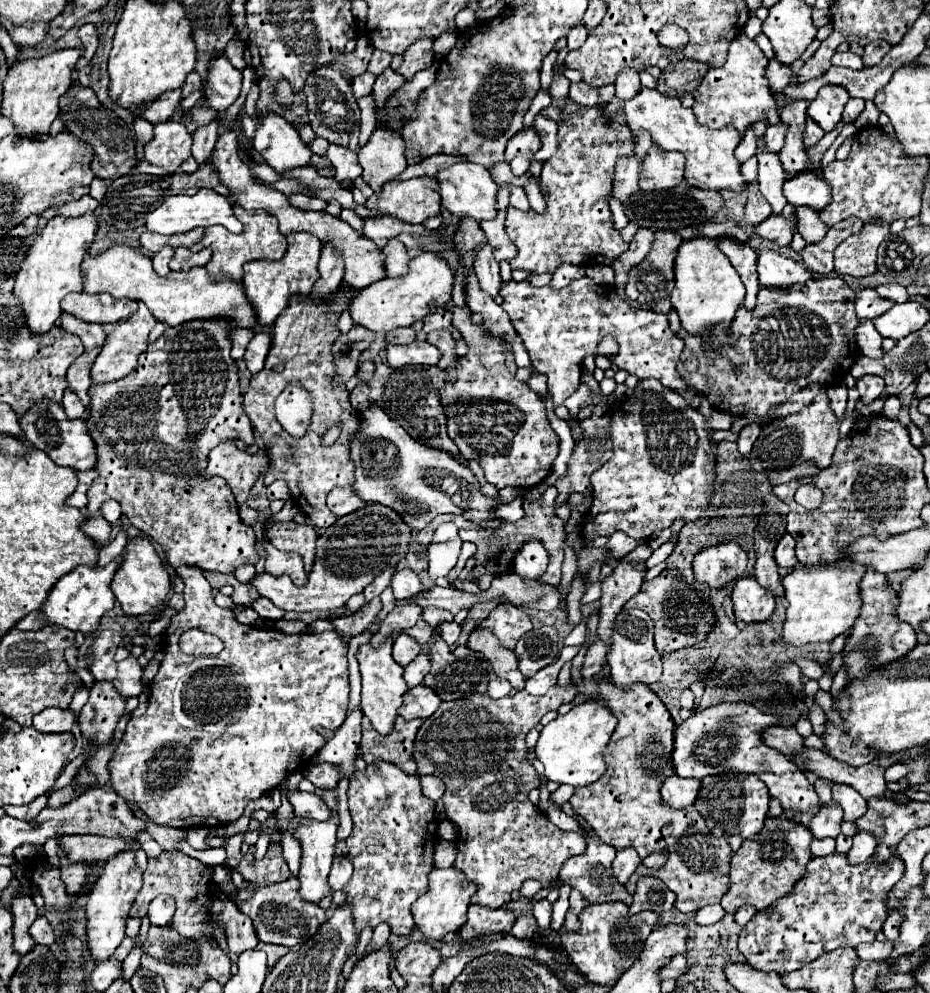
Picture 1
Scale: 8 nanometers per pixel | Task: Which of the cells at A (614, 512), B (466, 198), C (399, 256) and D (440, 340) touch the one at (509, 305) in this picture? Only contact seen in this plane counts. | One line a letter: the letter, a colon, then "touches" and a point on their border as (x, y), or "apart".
A: touches (660, 383)
B: apart
C: apart
D: apart

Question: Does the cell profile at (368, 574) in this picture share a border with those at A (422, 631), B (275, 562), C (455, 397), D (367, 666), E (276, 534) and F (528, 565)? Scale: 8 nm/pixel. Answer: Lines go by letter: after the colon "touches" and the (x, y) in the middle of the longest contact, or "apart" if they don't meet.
A: apart
B: touches (288, 577)
C: apart
D: apart
E: touches (315, 553)
F: apart

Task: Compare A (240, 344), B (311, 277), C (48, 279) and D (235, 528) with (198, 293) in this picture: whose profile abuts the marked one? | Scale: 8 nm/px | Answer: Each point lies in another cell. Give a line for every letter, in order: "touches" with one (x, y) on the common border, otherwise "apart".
A: touches (242, 328)
B: touches (251, 304)
C: touches (81, 272)
D: touches (202, 319)

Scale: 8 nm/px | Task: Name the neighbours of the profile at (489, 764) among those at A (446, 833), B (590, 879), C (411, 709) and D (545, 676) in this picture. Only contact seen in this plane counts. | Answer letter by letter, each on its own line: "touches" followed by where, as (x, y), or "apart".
A: touches (455, 828)
B: touches (573, 855)
C: touches (433, 713)
D: touches (538, 695)

